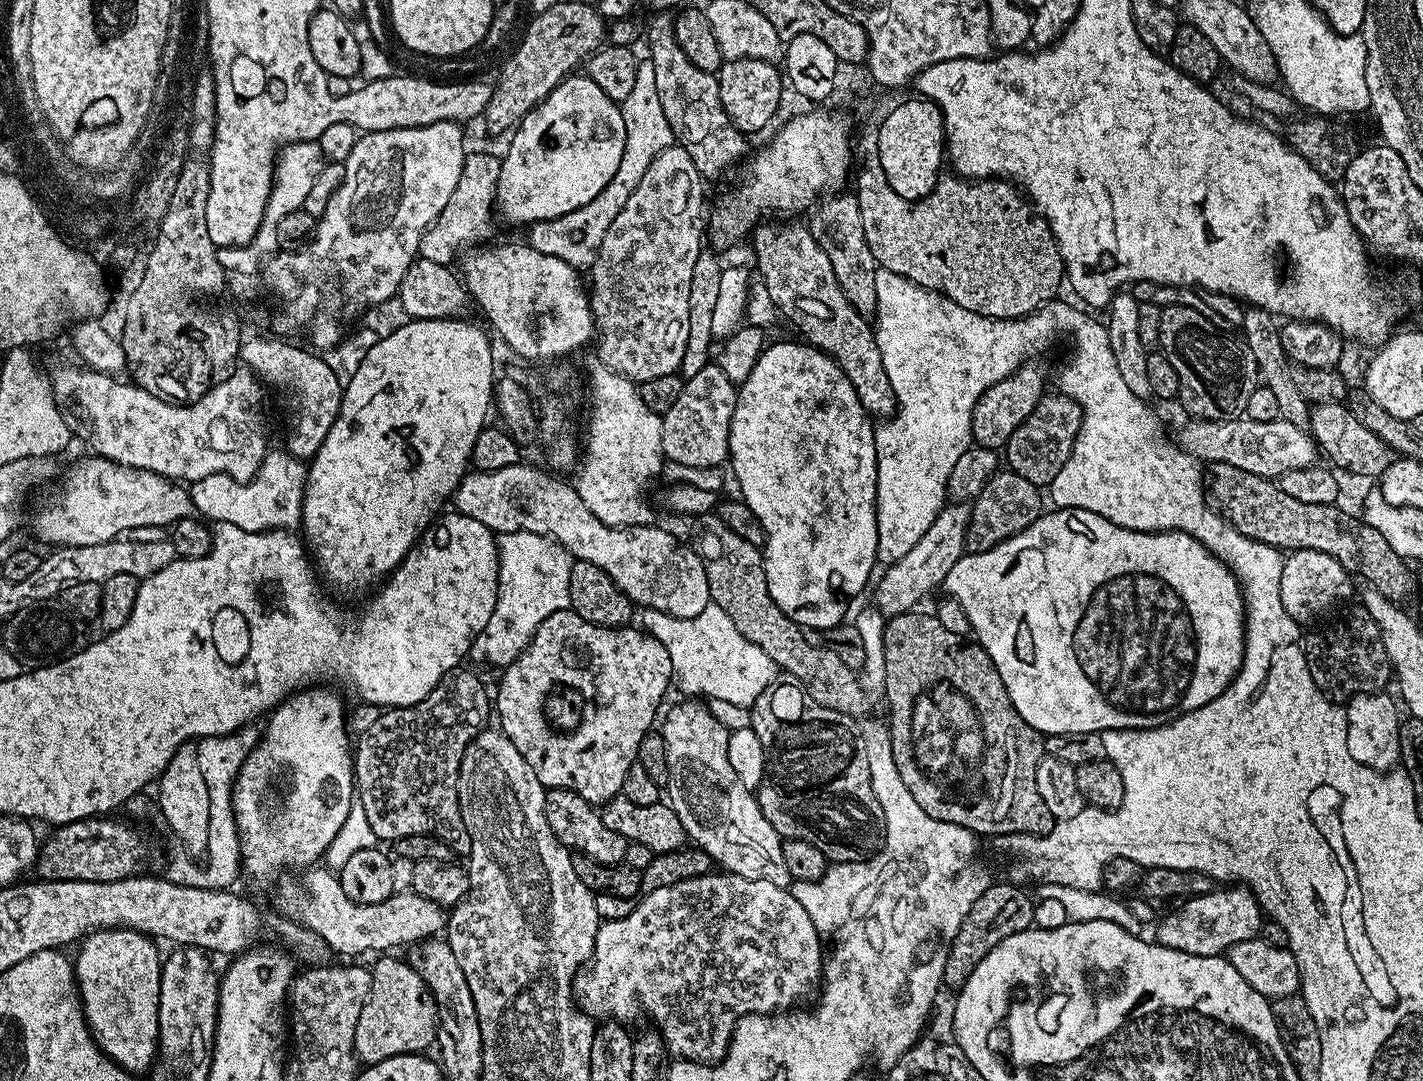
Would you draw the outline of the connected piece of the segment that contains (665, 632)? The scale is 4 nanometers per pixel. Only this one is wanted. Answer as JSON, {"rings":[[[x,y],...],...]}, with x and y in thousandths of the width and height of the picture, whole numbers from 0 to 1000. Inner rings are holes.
{"rings":[[[499,558],[488,572],[474,572],[459,562],[452,563],[450,569],[452,584],[468,598],[474,636],[478,636],[481,645],[500,645],[528,656],[547,625],[545,612],[518,583],[507,561]]]}

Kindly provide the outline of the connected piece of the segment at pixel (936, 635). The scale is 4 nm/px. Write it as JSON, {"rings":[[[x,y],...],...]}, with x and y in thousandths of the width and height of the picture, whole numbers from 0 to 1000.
{"rings":[[[647,565],[628,570],[621,581],[621,644],[627,658],[628,705],[637,731],[654,757],[673,762],[689,775],[712,770],[735,772],[743,759],[735,749],[728,722],[729,705],[735,698],[734,681],[713,657],[699,612],[689,596],[665,584],[654,565]]]}

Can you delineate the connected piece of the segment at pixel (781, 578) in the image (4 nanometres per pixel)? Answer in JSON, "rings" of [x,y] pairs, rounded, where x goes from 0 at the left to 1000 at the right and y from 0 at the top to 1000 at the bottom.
{"rings":[[[551,315],[549,318],[540,317],[532,331],[527,346],[519,356],[516,387],[513,390],[513,409],[512,410],[512,426],[514,429],[514,437],[517,439],[517,448],[520,451],[519,458],[524,468],[530,472],[530,475],[535,483],[535,490],[538,497],[535,504],[537,526],[538,527],[538,542],[541,542],[541,553],[547,557],[550,568],[552,568],[559,577],[566,583],[587,581],[594,573],[596,558],[606,546],[613,533],[613,525],[617,519],[617,483],[616,482],[616,401],[613,389],[608,381],[597,350],[587,338],[585,330],[567,316],[556,318]]]}

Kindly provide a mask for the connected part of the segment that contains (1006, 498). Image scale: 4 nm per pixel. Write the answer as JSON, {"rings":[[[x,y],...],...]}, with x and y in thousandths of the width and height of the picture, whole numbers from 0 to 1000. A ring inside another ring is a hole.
{"rings":[[[701,435],[682,466],[682,483],[679,490],[678,512],[689,511],[701,505],[707,498],[721,490],[730,477],[732,452],[727,446],[710,435]]]}

